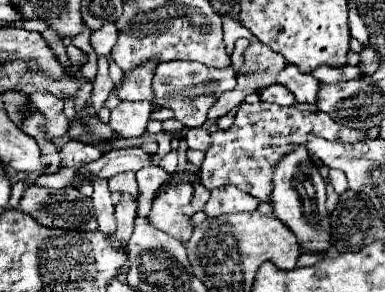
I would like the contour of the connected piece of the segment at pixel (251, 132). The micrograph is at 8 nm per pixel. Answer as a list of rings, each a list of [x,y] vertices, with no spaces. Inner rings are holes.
[[[260,101],[256,105],[242,103],[230,129],[222,131],[210,127],[210,133],[212,133],[212,145],[206,151],[206,159],[200,167],[202,185],[206,189],[216,189],[220,185],[234,185],[244,193],[250,193],[258,201],[268,201],[270,197],[272,191],[270,181],[276,161],[290,149],[290,145],[306,143],[308,133],[324,137],[328,141],[344,141],[344,143],[354,143],[366,137],[364,131],[340,125],[322,111],[298,111],[296,107],[282,107],[266,101]]]

